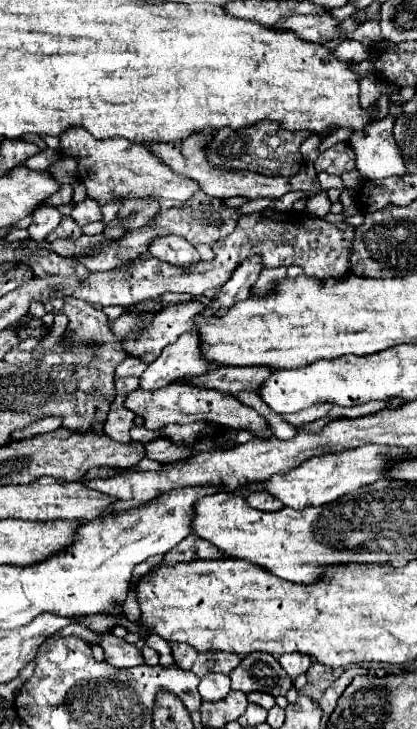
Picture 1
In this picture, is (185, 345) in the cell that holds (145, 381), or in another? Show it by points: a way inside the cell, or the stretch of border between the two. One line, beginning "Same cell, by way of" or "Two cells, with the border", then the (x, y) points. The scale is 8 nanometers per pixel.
Same cell, by way of (163, 370)

